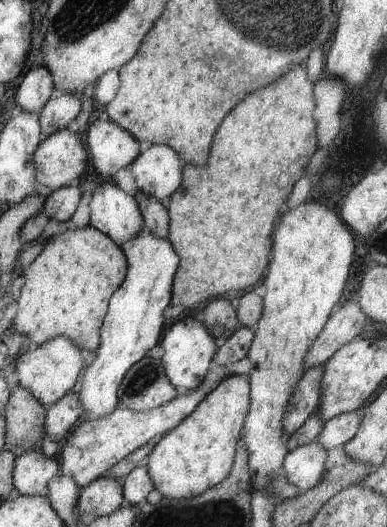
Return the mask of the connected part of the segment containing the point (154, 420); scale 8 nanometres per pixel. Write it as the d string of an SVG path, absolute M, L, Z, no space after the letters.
M190 391L187 396L176 396L172 401L146 412L138 412L128 408L117 407L110 415L100 419L90 419L82 422L72 433L66 436L66 441L60 451L62 476L70 476L76 483L85 488L88 484L106 475L109 469L136 452L153 437L164 436L177 427L193 411L194 407L204 399L202 391Z

